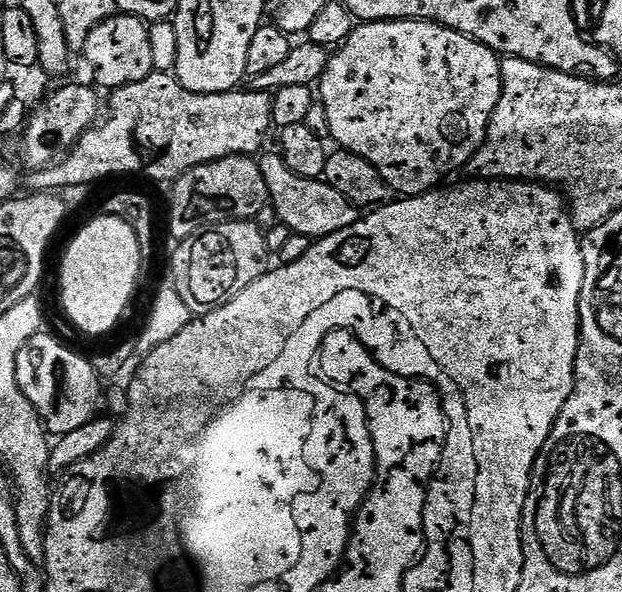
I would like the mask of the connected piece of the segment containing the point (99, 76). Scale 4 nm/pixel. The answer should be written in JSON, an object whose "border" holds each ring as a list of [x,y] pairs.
{"border":[[[111,16],[87,33],[85,40],[88,41],[84,44],[84,56],[89,66],[96,71],[95,83],[101,89],[115,90],[130,82],[142,82],[142,78],[157,71],[149,21],[141,20],[138,16]]]}

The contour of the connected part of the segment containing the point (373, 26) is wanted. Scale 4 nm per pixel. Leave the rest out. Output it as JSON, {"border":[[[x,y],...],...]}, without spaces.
{"border":[[[374,20],[361,23],[352,31],[349,40],[339,45],[340,52],[328,61],[328,69],[324,71],[324,79],[319,81],[319,99],[328,106],[332,122],[331,139],[340,143],[341,149],[355,152],[357,156],[365,156],[375,164],[384,175],[389,189],[393,193],[404,196],[419,196],[421,192],[431,192],[447,178],[451,172],[463,169],[478,154],[478,150],[488,137],[488,127],[492,116],[496,113],[498,102],[504,93],[504,79],[500,69],[501,57],[493,48],[487,48],[472,36],[462,34],[453,28],[446,28],[442,24],[433,24],[431,20]]]}

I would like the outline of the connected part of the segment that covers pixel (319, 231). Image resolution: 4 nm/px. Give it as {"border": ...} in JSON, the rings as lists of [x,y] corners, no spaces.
{"border":[[[283,153],[263,155],[259,161],[264,177],[275,191],[278,190],[277,197],[290,205],[293,221],[299,223],[297,231],[301,235],[317,240],[338,230],[348,229],[360,219],[362,214],[356,208],[357,203],[341,187],[334,187],[322,178],[300,175]]]}

